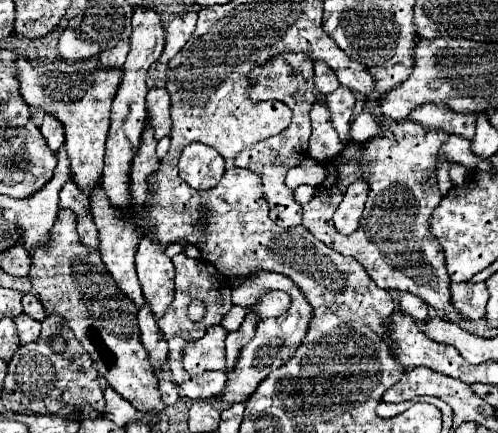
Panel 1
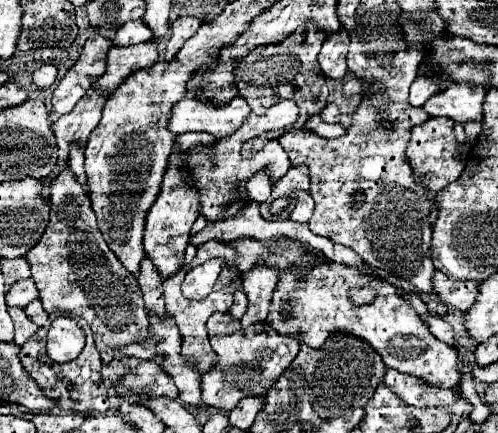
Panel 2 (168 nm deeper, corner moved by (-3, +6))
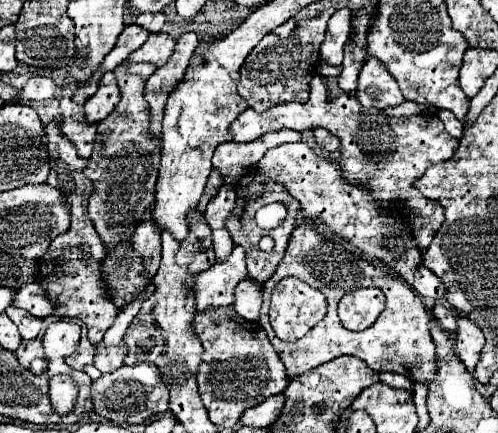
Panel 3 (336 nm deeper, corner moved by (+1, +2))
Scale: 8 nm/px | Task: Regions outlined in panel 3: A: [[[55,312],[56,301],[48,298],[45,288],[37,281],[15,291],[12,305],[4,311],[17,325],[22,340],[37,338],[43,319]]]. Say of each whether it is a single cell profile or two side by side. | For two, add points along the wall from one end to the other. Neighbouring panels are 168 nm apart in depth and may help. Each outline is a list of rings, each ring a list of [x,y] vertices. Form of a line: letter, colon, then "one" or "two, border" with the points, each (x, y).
A: two, border (12, 305), (21, 307), (34, 317), (42, 320)

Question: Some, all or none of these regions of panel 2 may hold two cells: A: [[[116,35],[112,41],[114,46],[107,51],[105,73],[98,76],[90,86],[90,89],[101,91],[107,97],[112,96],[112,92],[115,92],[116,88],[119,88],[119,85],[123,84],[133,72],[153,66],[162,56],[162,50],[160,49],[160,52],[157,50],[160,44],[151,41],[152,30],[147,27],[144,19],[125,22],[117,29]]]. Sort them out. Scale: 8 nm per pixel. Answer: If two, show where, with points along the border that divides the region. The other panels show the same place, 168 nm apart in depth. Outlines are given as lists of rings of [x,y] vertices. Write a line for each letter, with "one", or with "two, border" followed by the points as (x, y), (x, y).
A: two, border (150, 40), (134, 45), (114, 46)

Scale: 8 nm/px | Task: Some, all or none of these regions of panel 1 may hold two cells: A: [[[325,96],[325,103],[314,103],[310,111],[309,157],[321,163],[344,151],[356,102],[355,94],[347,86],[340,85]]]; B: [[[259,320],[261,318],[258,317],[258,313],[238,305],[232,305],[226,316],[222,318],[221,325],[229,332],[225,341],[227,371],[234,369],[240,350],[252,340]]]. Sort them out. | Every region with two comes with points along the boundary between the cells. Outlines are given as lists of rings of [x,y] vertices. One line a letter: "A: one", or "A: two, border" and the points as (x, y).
A: two, border (325, 103), (330, 112), (331, 124), (338, 137), (344, 143)
B: two, border (247, 309), (241, 324), (229, 333)

